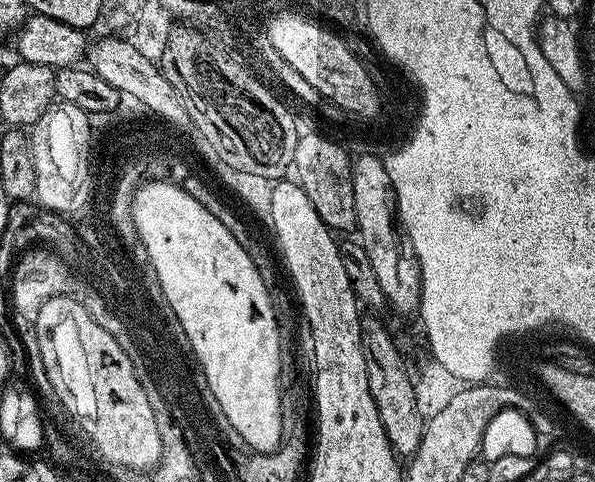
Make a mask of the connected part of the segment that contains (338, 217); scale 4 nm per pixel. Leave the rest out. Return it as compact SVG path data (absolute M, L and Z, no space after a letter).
M303 133L298 136L291 168L292 178L301 186L303 193L307 193L311 205L315 205L315 213L319 213L321 220L334 233L352 232L357 226L352 172L351 155L348 155L335 140L313 133L307 135Z

